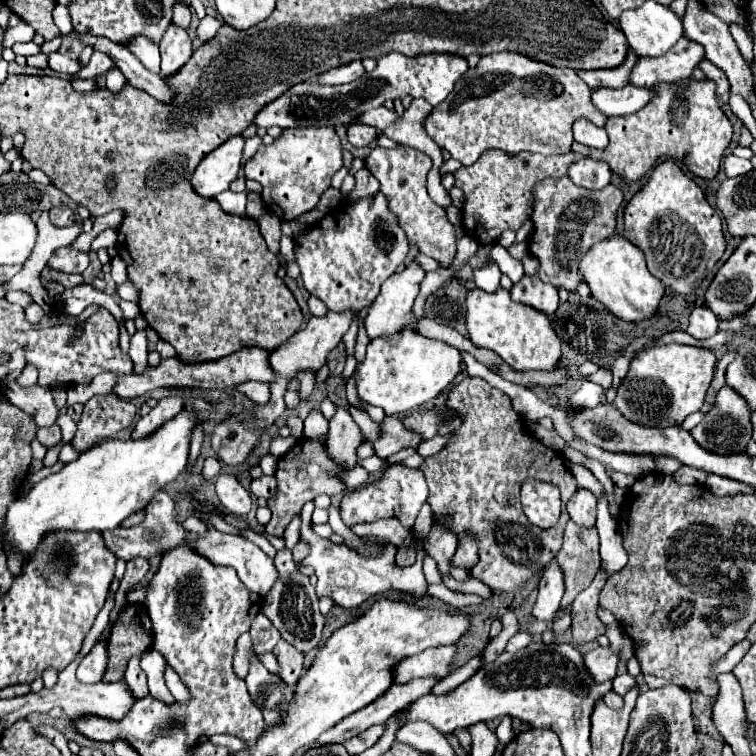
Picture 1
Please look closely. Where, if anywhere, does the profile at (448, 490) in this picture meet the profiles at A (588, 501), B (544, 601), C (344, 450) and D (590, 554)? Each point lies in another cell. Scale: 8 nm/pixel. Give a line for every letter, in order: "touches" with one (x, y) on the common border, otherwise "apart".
A: touches (567, 513)
B: touches (545, 567)
C: apart
D: touches (562, 539)

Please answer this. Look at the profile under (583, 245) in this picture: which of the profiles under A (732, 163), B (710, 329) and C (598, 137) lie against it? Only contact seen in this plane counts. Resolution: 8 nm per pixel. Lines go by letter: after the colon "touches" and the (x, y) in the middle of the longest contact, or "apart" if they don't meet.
A: apart
B: apart
C: apart

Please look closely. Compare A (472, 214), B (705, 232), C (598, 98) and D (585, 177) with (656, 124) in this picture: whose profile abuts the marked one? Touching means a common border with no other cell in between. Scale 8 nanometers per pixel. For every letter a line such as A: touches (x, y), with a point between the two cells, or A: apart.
A: touches (578, 153)
B: touches (663, 161)
C: touches (638, 110)
D: touches (600, 160)

